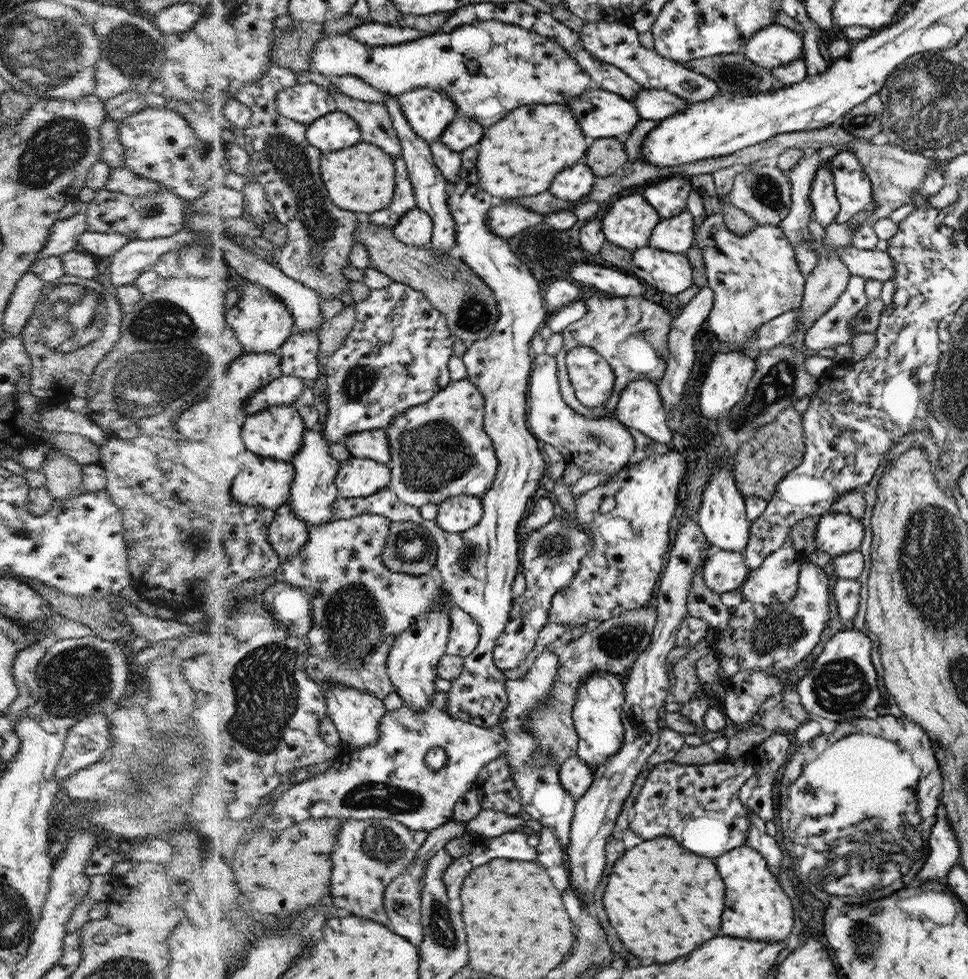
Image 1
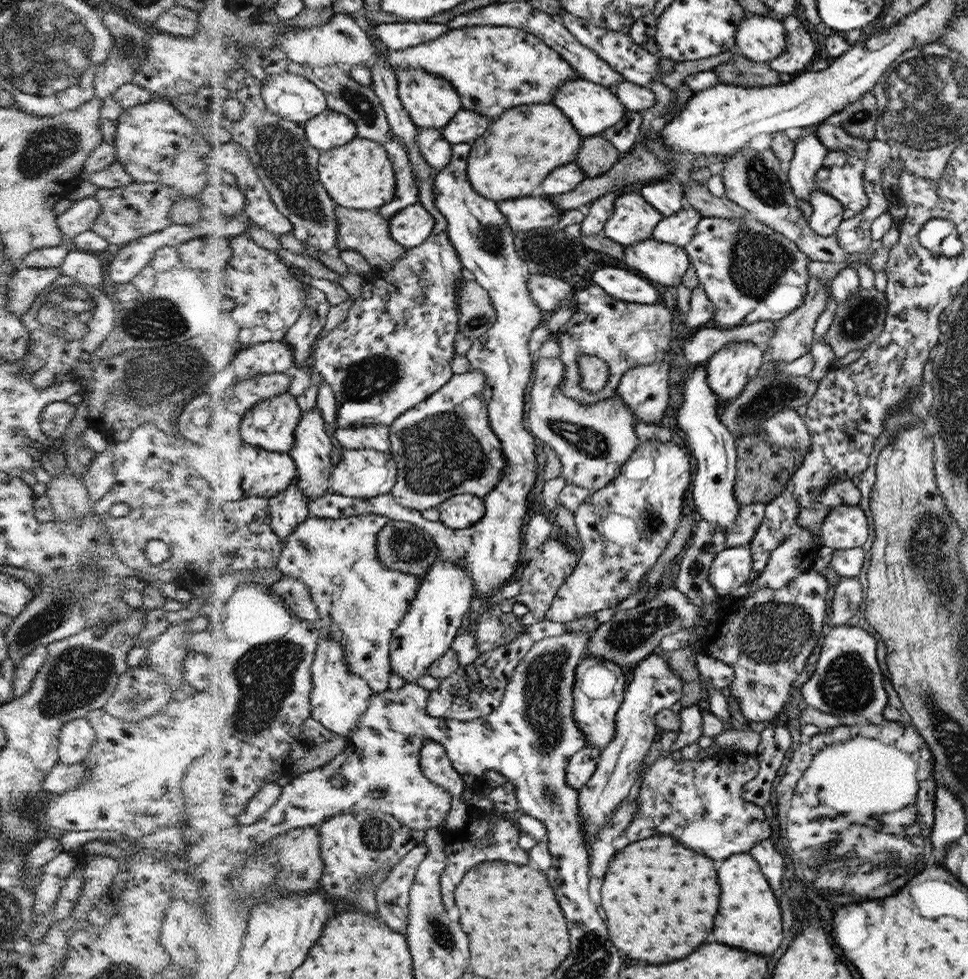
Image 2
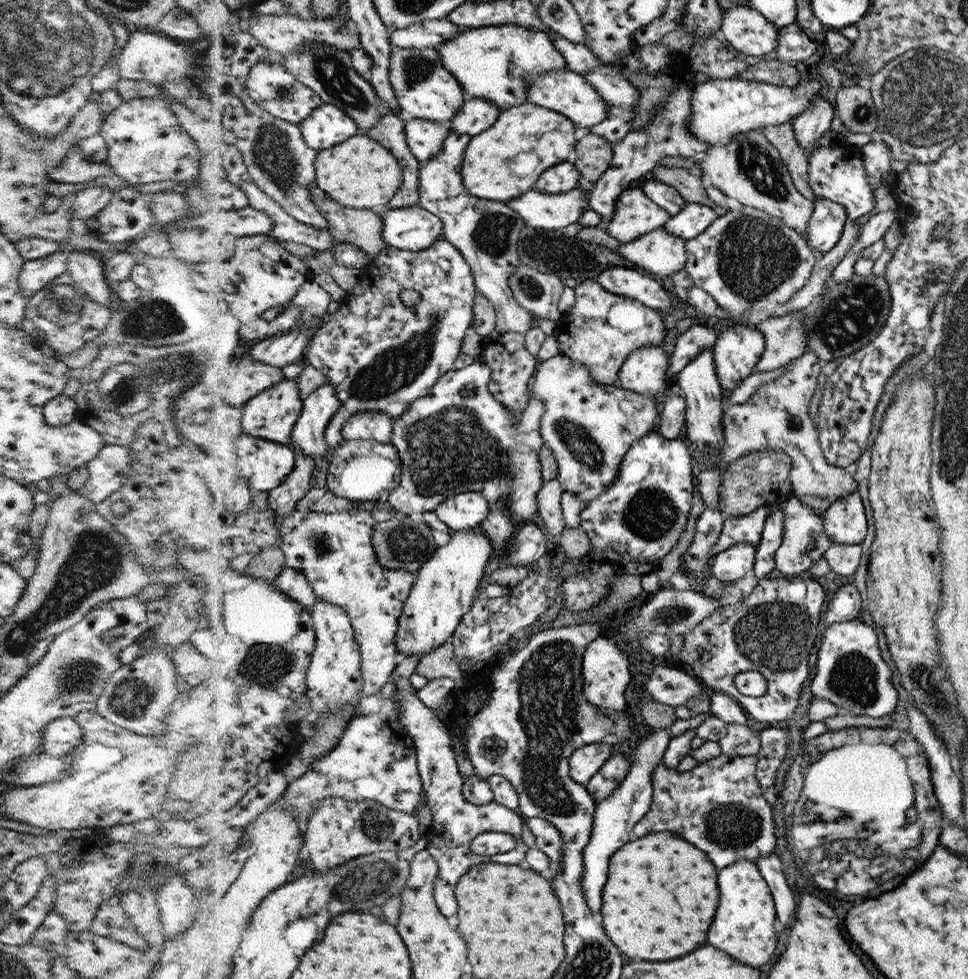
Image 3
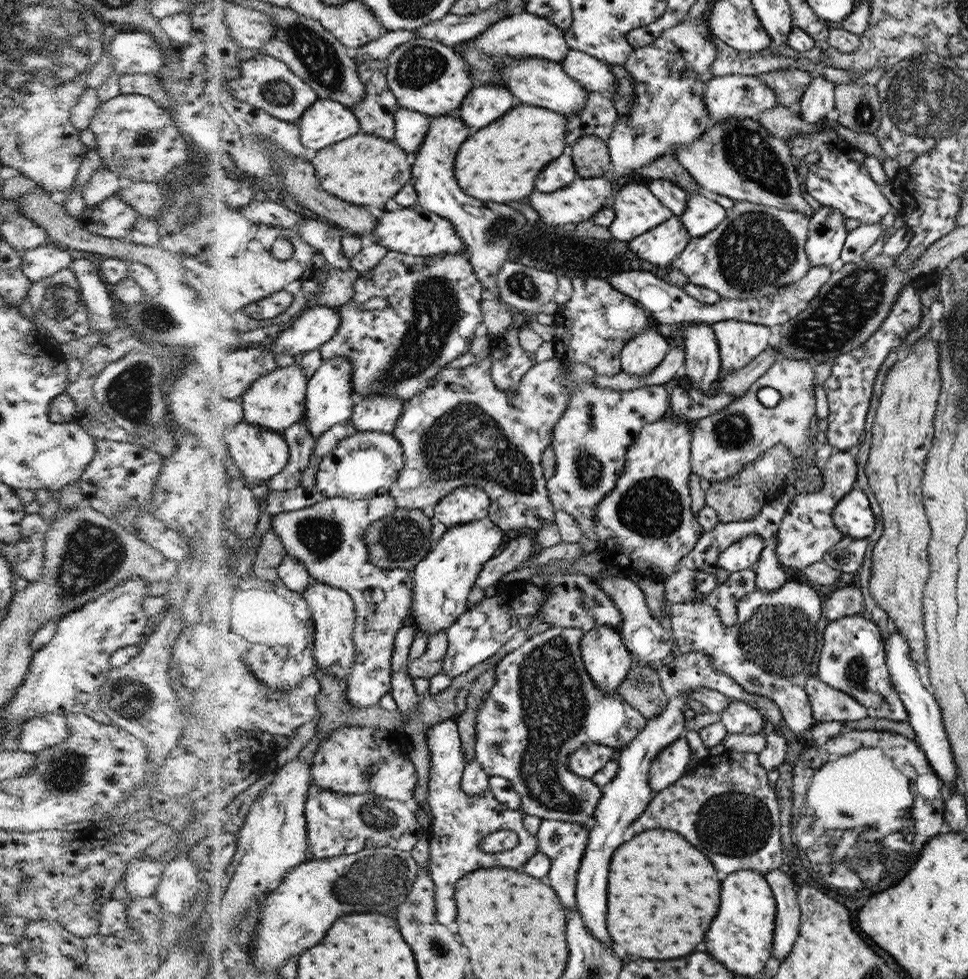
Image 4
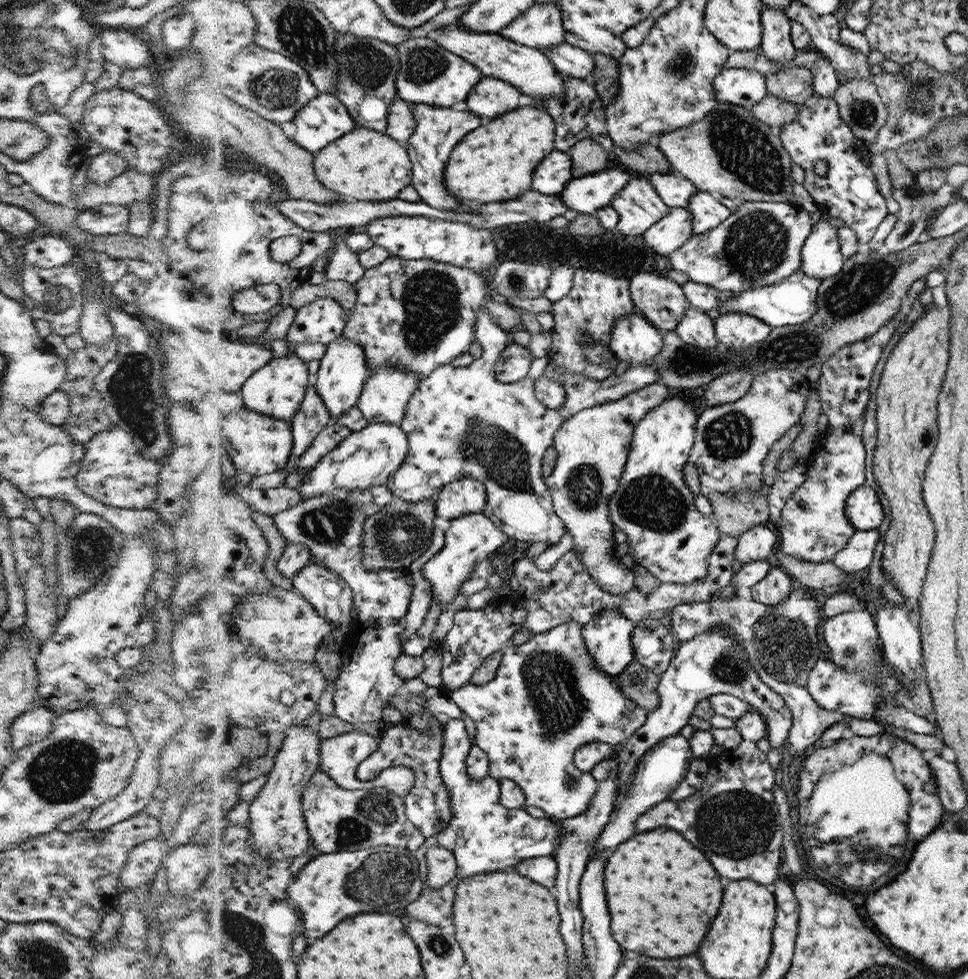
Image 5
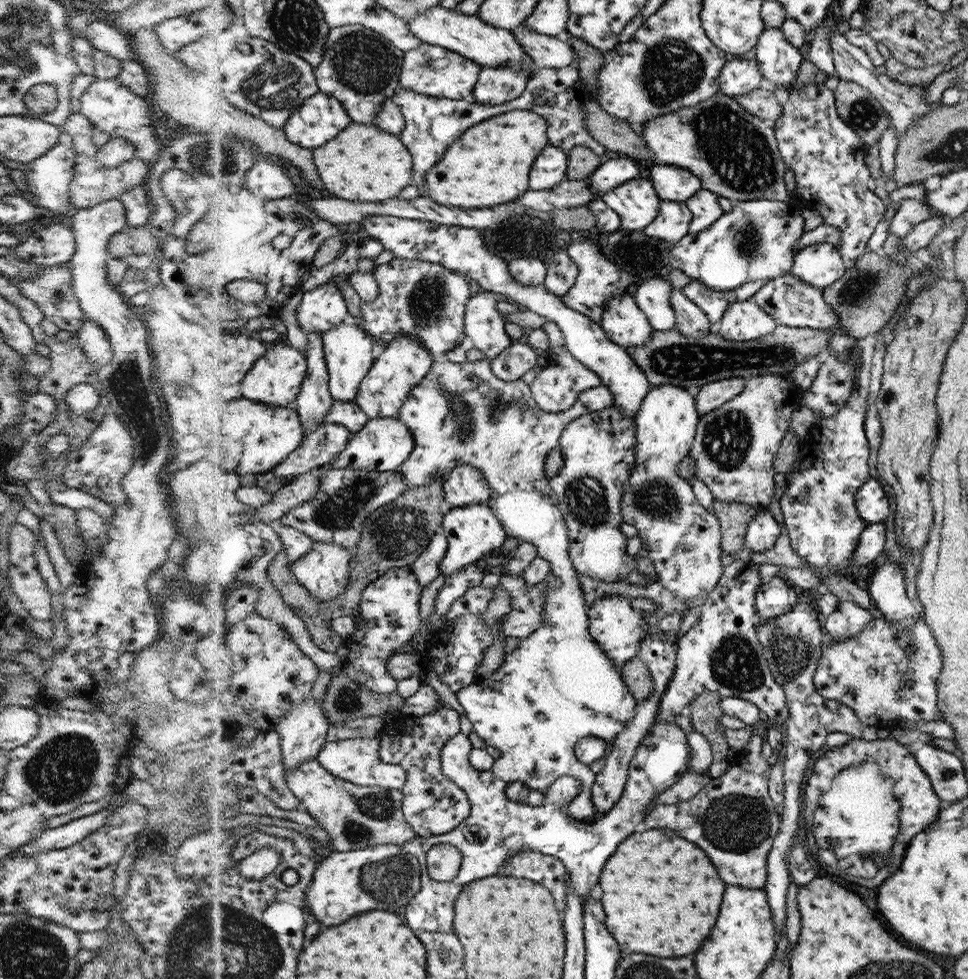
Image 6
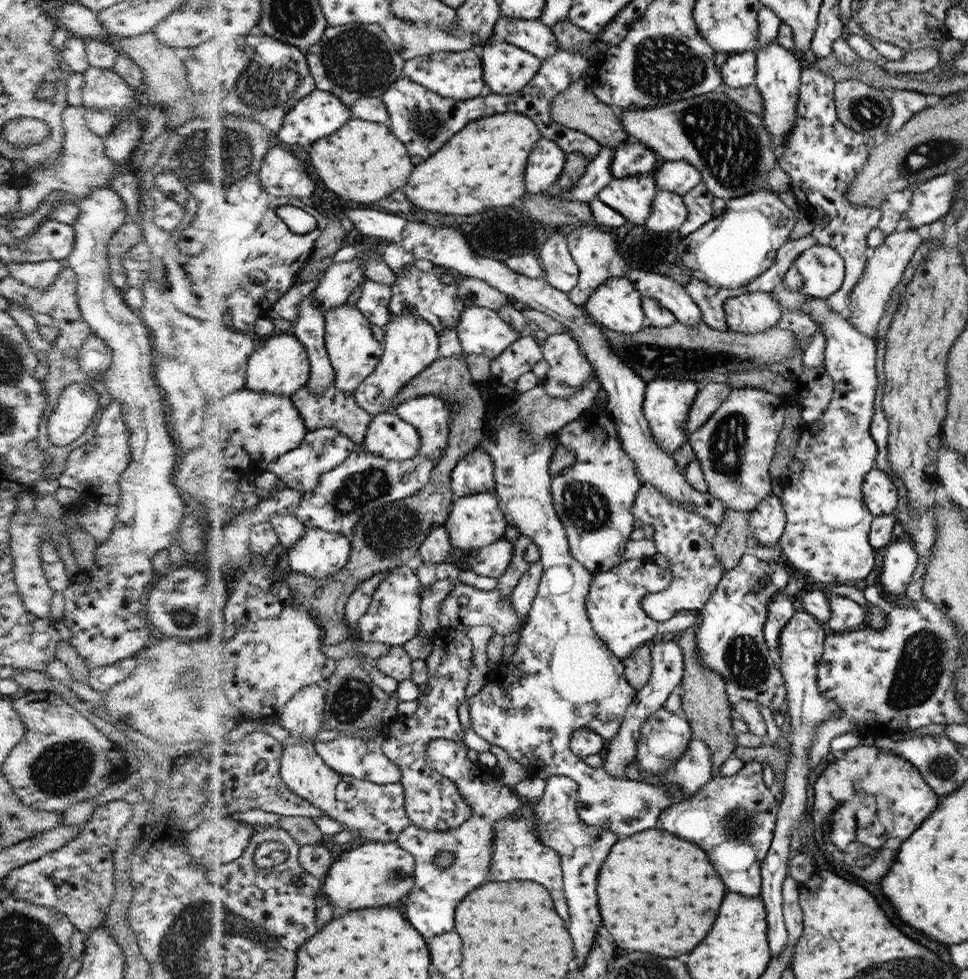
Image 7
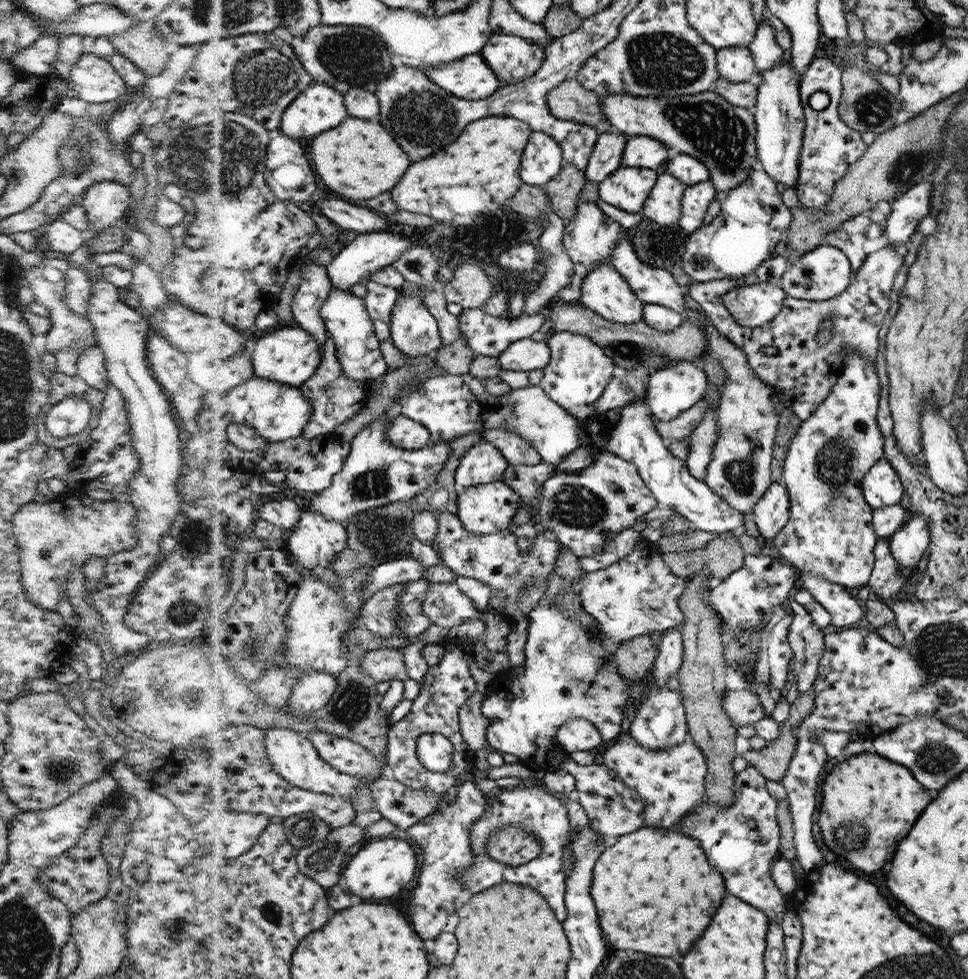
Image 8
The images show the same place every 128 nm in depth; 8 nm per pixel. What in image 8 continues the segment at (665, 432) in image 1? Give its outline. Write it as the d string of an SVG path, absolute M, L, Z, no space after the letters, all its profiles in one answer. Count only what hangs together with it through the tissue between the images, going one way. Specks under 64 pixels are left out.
M610 262L597 264L591 274L584 279L583 294L578 300L579 304L603 316L606 320L620 324L632 324L643 318L644 302L636 296L627 279L613 267Z

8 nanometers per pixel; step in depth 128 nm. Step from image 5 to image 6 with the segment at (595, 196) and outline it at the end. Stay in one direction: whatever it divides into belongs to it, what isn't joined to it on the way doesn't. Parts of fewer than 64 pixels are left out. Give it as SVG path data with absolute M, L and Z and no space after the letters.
M611 155L587 178L587 182L591 191L601 198L613 188L640 176L641 165L640 160Z

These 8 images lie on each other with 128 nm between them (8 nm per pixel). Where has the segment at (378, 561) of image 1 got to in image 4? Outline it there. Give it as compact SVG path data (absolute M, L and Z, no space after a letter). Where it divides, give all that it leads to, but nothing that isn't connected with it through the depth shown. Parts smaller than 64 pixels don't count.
M391 493L384 494L380 497L376 497L374 499L361 499L361 500L350 500L350 499L337 499L332 500L331 498L328 501L320 502L318 505L314 505L310 508L306 508L303 510L296 510L293 512L284 512L278 516L272 517L272 527L273 530L276 530L280 535L282 542L285 544L285 547L288 549L289 554L299 558L302 563L304 563L310 574L313 576L315 581L323 582L324 584L331 584L332 586L337 586L338 588L343 588L346 592L349 592L352 595L352 598L355 600L356 608L357 608L357 629L355 630L355 644L356 650L359 650L359 654L357 654L357 661L355 664L355 671L352 672L351 676L348 678L349 689L348 700L351 702L352 707L358 708L372 708L372 707L380 707L380 702L382 702L382 698L388 694L388 692L392 693L393 690L393 660L395 657L396 651L396 638L399 635L400 630L407 625L407 618L411 616L412 607L415 597L415 577L414 573L409 570L397 570L397 569L385 569L375 564L372 564L371 561L371 548L367 543L367 534L371 526L386 518L387 516L392 516L398 510L398 506L396 503L396 498L392 496Z

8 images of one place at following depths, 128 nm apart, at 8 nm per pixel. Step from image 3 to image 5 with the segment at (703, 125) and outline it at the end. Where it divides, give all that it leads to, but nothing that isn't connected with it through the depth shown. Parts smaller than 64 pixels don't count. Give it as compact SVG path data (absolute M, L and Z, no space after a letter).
M724 68L714 80L715 99L751 108L770 93L766 76L752 68Z

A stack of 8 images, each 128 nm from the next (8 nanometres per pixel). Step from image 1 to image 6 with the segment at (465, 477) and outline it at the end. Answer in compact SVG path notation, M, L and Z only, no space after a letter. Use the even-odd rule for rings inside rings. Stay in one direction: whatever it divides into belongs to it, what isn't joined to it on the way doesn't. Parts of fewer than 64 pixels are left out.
M481 290L476 291L465 306L463 333L472 339L474 347L484 353L485 358L478 361L467 360L461 364L448 360L436 362L432 372L413 391L411 398L402 407L399 418L412 429L417 445L411 459L399 470L407 478L409 486L416 488L431 485L443 474L450 474L463 464L479 468L491 487L488 507L498 517L500 524L507 531L507 536L513 536L520 542L534 544L538 551L537 556L550 562L552 572L543 581L547 584L547 598L541 626L530 636L520 640L520 645L514 651L505 655L504 662L490 678L477 679L460 690L457 698L472 723L472 731L500 753L491 768L500 780L508 783L522 781L531 790L546 792L556 779L566 775L575 776L580 784L574 800L567 802L568 814L580 820L594 819L597 810L591 788L598 777L589 765L584 764L575 755L575 744L587 736L595 736L610 744L629 723L632 723L637 714L638 701L626 685L623 669L615 666L611 657L603 651L599 642L596 642L590 633L590 617L587 613L589 608L585 604L577 569L570 557L570 529L546 476L545 460L548 453L559 446L559 440L568 424L579 416L612 407L615 400L612 392L601 385L580 395L580 400L570 410L551 413L540 410L531 395L530 386L524 380L505 382L496 378L490 370L490 360L494 360L515 342L507 335L505 321L497 309L497 302L501 299L500 293ZM448 394L458 395L460 401L464 401L466 407L470 409L472 434L468 436L460 434L460 424L446 396Z

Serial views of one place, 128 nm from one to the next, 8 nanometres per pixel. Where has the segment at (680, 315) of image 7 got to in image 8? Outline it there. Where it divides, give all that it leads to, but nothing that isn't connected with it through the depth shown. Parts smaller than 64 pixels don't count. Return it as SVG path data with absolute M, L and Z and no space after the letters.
M625 235L619 240L619 244L617 244L615 250L613 250L611 260L613 267L627 279L627 283L631 285L636 296L638 296L644 304L664 305L666 308L671 308L686 316L684 312L685 310L689 310L689 308L687 307L687 302L684 301L681 285L678 285L679 283L672 277L672 273L668 270L654 267L654 264L650 265L642 262L634 252L633 242L629 239L629 236Z

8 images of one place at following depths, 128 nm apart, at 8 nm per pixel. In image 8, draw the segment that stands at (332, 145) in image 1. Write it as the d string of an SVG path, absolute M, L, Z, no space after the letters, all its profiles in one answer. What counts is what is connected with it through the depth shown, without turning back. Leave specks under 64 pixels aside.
M316 82L308 90L304 91L298 99L288 107L287 114L283 120L283 127L280 129L292 138L300 138L310 144L310 138L318 136L340 126L349 116L345 94L336 90L333 86Z

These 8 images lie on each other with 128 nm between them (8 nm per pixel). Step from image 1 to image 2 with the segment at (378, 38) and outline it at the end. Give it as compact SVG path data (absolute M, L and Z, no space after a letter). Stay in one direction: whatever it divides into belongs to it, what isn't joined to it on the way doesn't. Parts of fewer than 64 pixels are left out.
M394 22L374 28L371 34L375 34L389 50L401 51L439 39L450 31L449 24Z

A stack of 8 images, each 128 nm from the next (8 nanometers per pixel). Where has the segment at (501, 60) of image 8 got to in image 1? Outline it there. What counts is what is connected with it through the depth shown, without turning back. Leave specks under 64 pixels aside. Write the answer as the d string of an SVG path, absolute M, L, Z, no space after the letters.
M458 117L443 134L441 141L456 152L462 152L480 142L486 130L482 124L469 118Z

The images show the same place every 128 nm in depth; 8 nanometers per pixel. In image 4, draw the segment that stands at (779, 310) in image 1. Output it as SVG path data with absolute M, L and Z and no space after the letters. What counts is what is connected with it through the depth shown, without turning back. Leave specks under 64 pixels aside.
M735 201L734 206L727 209L727 218L714 231L707 232L701 238L693 238L686 250L674 260L672 267L688 276L690 283L715 290L722 299L764 298L777 294L779 288L805 278L812 266L806 253L807 236L810 234L809 218L801 212Z

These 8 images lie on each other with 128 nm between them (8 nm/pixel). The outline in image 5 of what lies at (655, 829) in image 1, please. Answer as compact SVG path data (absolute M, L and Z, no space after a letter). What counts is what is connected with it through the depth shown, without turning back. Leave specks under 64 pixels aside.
M750 710L736 719L735 728L742 736L741 743L733 750L740 764L720 764L720 774L714 774L709 768L702 788L681 801L668 798L655 804L639 816L635 830L642 833L662 827L684 832L684 837L692 840L692 844L696 844L700 852L708 852L708 860L712 860L712 864L720 868L720 876L730 881L752 880L756 884L772 886L778 878L778 866L782 860L782 820L774 802L774 770L770 768L766 754L756 748L756 742L762 740L766 734L767 721L760 713Z

